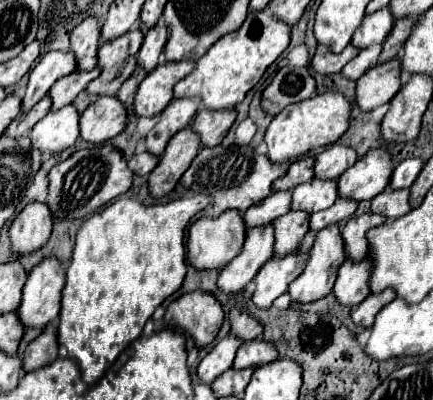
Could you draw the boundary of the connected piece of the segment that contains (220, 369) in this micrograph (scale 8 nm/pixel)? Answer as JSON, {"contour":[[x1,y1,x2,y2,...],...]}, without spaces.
{"contour":[[233,335,225,337,223,341,219,341,199,363,197,367,197,375,203,383,213,383,213,379,217,379,219,375,223,375,235,359,235,353,239,349,241,341]]}

